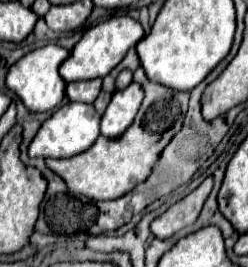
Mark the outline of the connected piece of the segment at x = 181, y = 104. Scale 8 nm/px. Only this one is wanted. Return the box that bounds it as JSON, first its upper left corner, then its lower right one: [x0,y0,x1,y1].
[46,67,190,199]

